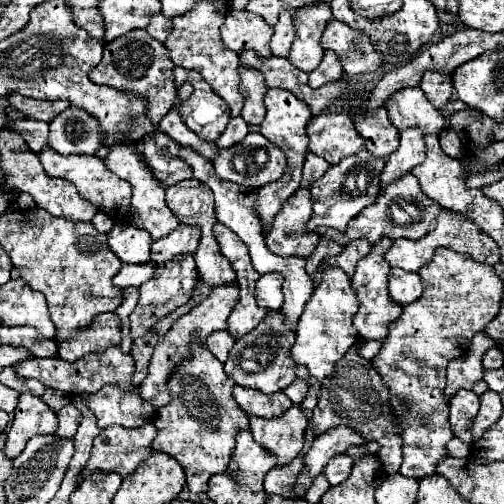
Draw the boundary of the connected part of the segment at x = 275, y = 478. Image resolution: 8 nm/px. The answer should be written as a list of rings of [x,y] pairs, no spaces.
[[[302,456],[294,458],[292,464],[286,464],[282,468],[272,468],[264,478],[264,490],[268,494],[280,494],[284,498],[292,498],[294,496],[294,484],[296,484],[302,468],[304,468]]]

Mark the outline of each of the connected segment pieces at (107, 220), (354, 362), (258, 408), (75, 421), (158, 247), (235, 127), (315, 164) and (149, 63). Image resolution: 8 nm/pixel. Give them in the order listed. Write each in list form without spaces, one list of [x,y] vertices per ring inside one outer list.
[[[98,212],[98,214],[94,216],[92,224],[94,224],[94,228],[96,228],[98,232],[108,234],[108,232],[110,232],[110,228],[114,228],[114,224],[116,224],[116,222],[114,222],[110,216],[106,216],[104,212]]]
[[[364,340],[354,344],[344,356],[344,360],[334,366],[334,372],[326,380],[322,380],[320,400],[312,412],[312,422],[314,422],[316,434],[322,434],[330,428],[344,424],[358,430],[368,440],[376,440],[382,446],[378,452],[378,458],[384,464],[384,470],[388,474],[396,474],[402,464],[402,448],[400,448],[402,440],[398,440],[398,430],[392,424],[394,420],[392,420],[392,410],[388,402],[390,394],[382,382],[382,376],[374,372],[376,368],[372,366],[370,360],[364,360],[358,356],[358,348],[362,346],[362,342]]]
[[[234,386],[234,400],[238,406],[248,414],[248,416],[260,416],[260,418],[272,418],[272,416],[282,416],[290,406],[290,398],[284,392],[274,392],[274,394],[264,394],[254,388],[244,388],[244,386]]]
[[[72,404],[64,406],[60,412],[58,412],[58,422],[60,422],[60,428],[58,428],[58,438],[74,438],[78,426],[80,426],[80,416],[82,412],[78,412],[78,408],[74,408]]]
[[[178,224],[178,228],[174,232],[170,232],[168,236],[164,236],[152,244],[152,262],[162,264],[174,256],[194,254],[198,248],[200,236],[202,236],[202,232],[198,232],[198,228],[188,226],[188,224]]]
[[[236,116],[236,118],[232,118],[232,120],[228,122],[228,126],[226,126],[226,130],[222,132],[222,136],[218,138],[216,146],[218,146],[218,148],[230,148],[232,144],[244,140],[246,134],[248,134],[248,124],[244,122],[242,116]]]
[[[308,154],[306,162],[304,162],[304,172],[302,172],[302,186],[310,188],[310,184],[314,180],[318,180],[328,170],[328,166],[330,164],[326,160],[322,160],[322,158],[314,156],[314,154]]]
[[[134,30],[126,32],[126,36],[120,36],[112,40],[110,44],[104,44],[104,56],[102,62],[90,72],[90,80],[94,84],[112,86],[120,92],[132,92],[140,94],[148,100],[148,118],[158,124],[172,108],[174,102],[174,78],[172,78],[172,60],[166,56],[166,48],[162,42],[154,40],[146,30]]]

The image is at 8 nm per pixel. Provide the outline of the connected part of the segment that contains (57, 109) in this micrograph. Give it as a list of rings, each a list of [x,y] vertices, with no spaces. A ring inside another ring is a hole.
[[[12,94],[8,100],[10,108],[22,112],[28,118],[34,120],[42,120],[42,122],[50,122],[54,116],[58,116],[62,110],[66,110],[70,106],[68,100],[60,100],[60,102],[48,102],[48,100],[32,100],[32,98],[24,98],[22,94]]]

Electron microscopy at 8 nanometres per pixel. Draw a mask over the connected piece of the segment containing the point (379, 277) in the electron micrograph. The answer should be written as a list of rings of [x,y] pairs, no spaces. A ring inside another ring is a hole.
[[[380,240],[378,244],[374,244],[372,252],[362,258],[358,262],[358,268],[356,268],[356,274],[352,276],[352,286],[354,286],[354,292],[356,292],[356,298],[360,302],[360,310],[358,314],[354,316],[354,326],[360,334],[360,338],[364,340],[384,340],[386,338],[386,328],[388,324],[392,324],[394,320],[398,320],[398,316],[402,314],[402,306],[398,302],[394,302],[386,290],[386,280],[388,280],[388,272],[390,272],[390,266],[388,262],[384,260],[384,254],[386,250],[392,246],[392,240]]]

